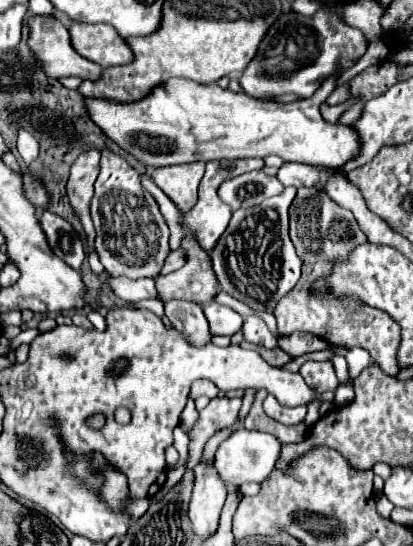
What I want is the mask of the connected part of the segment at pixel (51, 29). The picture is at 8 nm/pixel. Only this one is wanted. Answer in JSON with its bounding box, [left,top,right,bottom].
[27,16,101,78]

